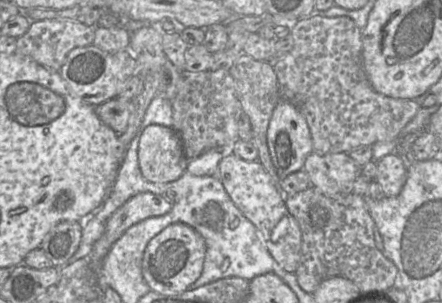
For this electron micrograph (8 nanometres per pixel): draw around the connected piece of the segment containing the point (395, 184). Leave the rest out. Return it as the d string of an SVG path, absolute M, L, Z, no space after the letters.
M396 153L388 154L377 163L375 180L380 184L384 197L396 197L406 183L408 170Z

